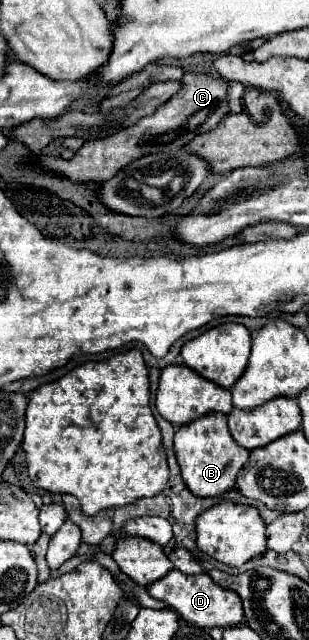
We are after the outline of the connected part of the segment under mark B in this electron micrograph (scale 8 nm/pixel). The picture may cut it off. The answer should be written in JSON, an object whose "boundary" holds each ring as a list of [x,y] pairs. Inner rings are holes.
{"boundary":[[[221,412],[205,414],[175,432],[175,456],[181,466],[181,476],[195,496],[219,496],[235,488],[235,478],[249,458],[249,450],[241,448],[227,428],[227,416]]]}

